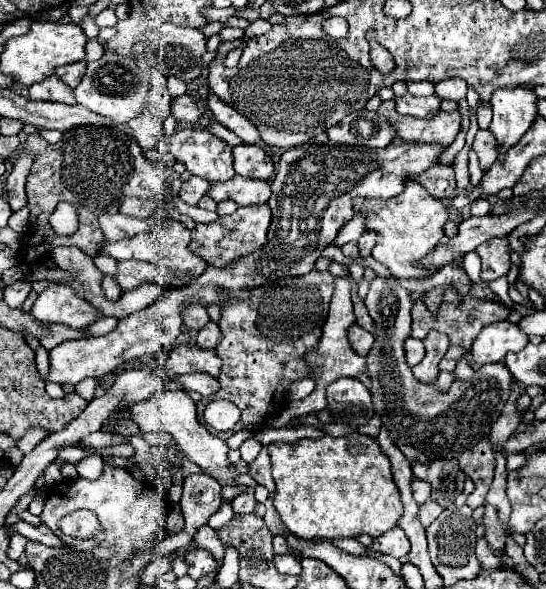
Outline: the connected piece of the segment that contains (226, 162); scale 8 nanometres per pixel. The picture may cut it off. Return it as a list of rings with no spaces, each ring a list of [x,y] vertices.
[[[193,126],[181,132],[175,130],[169,140],[169,152],[177,162],[183,162],[191,174],[209,182],[225,182],[235,176],[232,147],[215,138],[207,128]]]

